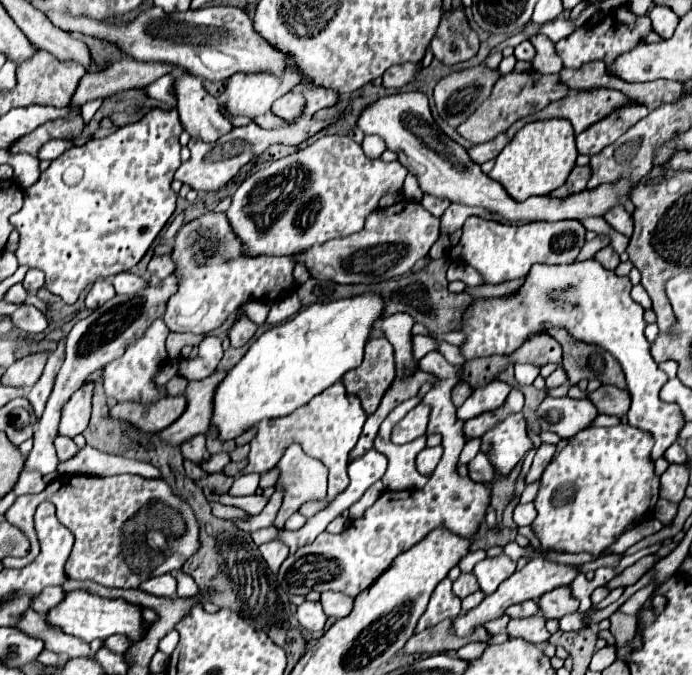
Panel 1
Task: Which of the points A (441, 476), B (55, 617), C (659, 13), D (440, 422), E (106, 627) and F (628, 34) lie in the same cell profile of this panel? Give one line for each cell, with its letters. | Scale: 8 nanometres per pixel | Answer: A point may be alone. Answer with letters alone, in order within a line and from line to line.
A D
B E
C
F

